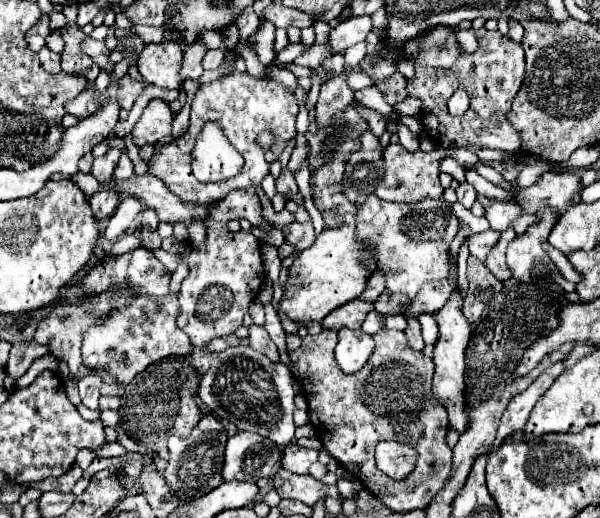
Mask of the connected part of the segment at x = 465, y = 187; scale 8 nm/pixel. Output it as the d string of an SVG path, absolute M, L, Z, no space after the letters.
M464 182L464 184L458 186L456 196L458 196L458 202L460 202L466 210L470 210L470 208L474 206L474 202L476 202L476 190L474 190L474 186L468 184L468 182Z

